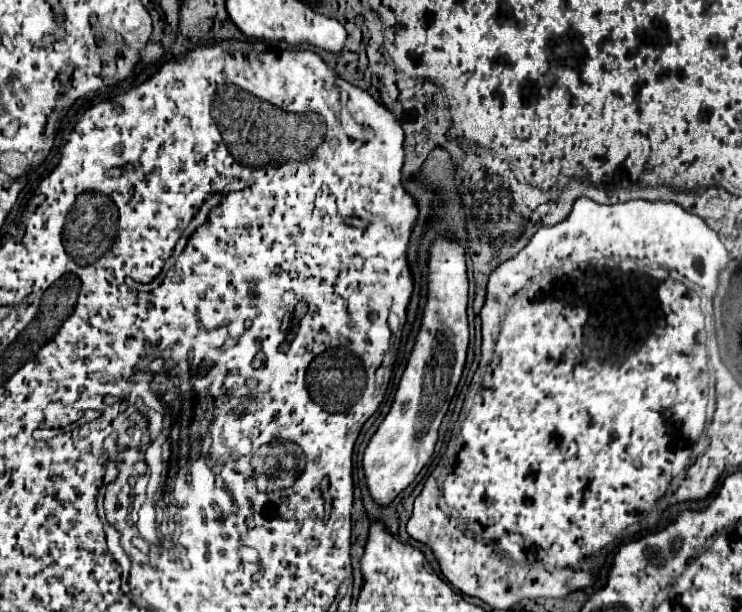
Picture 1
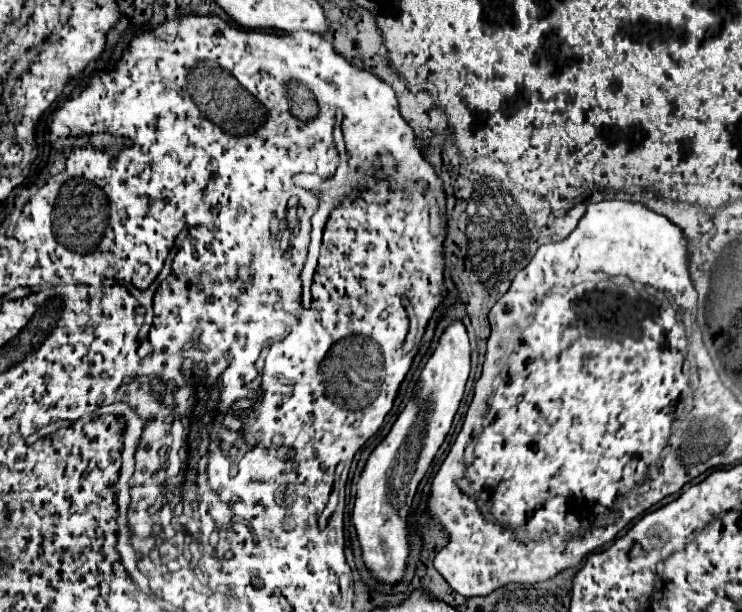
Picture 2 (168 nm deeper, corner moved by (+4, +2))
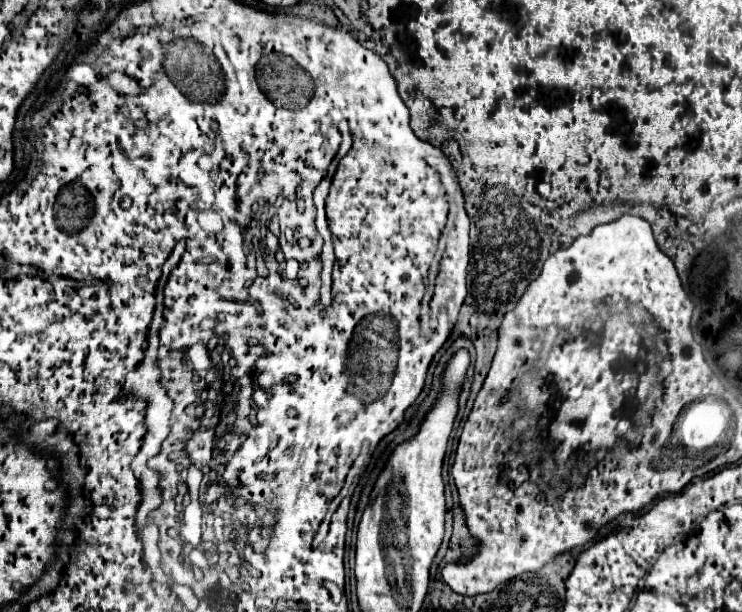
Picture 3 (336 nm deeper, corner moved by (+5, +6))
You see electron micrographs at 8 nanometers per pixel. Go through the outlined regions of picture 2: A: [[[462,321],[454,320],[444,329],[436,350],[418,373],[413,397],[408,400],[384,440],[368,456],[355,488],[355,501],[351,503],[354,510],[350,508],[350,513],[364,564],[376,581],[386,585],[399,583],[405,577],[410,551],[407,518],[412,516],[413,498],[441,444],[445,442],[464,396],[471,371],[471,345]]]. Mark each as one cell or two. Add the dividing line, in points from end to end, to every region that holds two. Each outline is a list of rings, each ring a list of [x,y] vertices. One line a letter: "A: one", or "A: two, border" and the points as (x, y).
A: one

